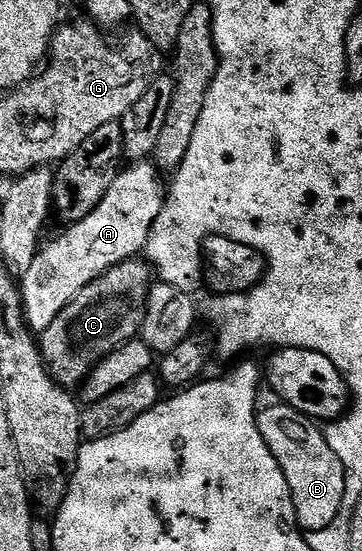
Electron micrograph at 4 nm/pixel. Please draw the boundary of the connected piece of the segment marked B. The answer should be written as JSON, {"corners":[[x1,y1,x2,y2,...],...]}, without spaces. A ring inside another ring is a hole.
{"corners":[[284,404,269,406,257,416,259,436,267,444,271,456,283,468,283,476,287,476,287,484,291,488,291,496,295,504,297,524,302,531,327,528,335,516,339,516,339,508,345,495,345,469,331,452,331,444,325,438,325,430,312,418,300,414,295,408]]}

